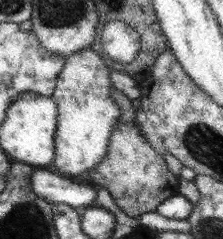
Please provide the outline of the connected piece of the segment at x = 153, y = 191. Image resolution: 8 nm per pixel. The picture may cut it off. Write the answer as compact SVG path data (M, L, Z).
M114 88L111 97L122 112L116 128L111 132L106 156L88 171L88 176L94 184L108 190L115 203L128 216L140 217L144 212L155 212L163 200L176 196L180 178L168 169L163 155L158 154L141 135L136 126L136 114L140 109L132 105L132 99Z

